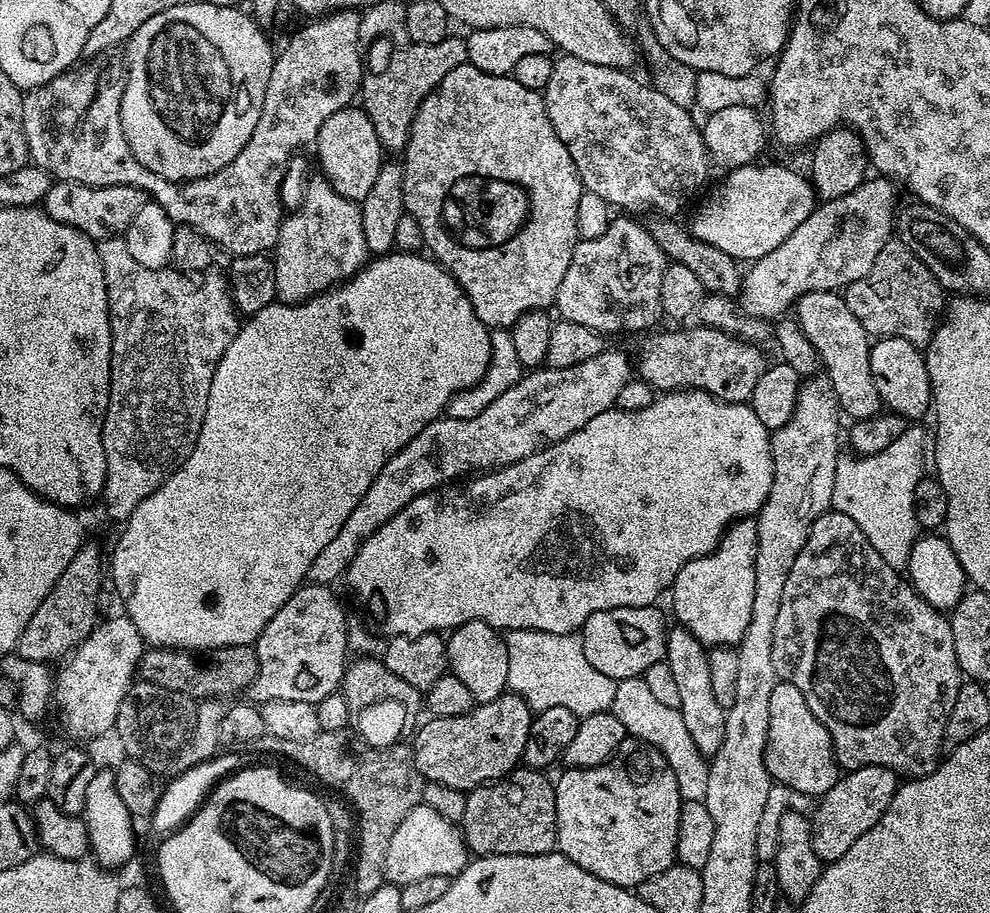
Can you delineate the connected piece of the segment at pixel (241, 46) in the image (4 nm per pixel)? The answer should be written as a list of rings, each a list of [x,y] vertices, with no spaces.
[[[174,6],[170,10],[162,10],[162,14],[154,14],[154,18],[149,18],[147,22],[142,22],[142,26],[138,26],[138,30],[134,30],[132,37],[126,42],[122,52],[122,59],[126,65],[126,83],[120,103],[122,130],[126,134],[126,142],[134,158],[138,158],[138,162],[142,162],[146,170],[177,182],[206,178],[230,166],[230,162],[234,162],[234,158],[242,154],[242,146],[250,142],[250,134],[254,134],[254,126],[258,126],[258,114],[262,114],[262,98],[266,98],[266,86],[270,82],[274,48],[272,52],[271,42],[264,37],[265,29],[247,11],[240,11],[239,7]]]

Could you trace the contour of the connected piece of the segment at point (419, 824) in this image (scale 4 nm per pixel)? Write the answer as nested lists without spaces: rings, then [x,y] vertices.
[[[419,804],[402,818],[394,838],[390,838],[390,847],[386,850],[386,870],[384,879],[387,883],[403,886],[418,882],[418,878],[435,876],[456,876],[470,859],[468,844],[464,841],[463,831],[453,821],[447,820],[430,806]]]

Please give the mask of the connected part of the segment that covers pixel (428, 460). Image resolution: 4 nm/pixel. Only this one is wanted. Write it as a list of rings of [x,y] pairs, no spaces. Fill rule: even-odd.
[[[612,346],[605,347],[604,351],[594,354],[594,358],[586,358],[586,362],[578,362],[578,366],[566,366],[565,368],[549,368],[541,366],[535,370],[524,374],[520,381],[510,390],[506,390],[490,403],[477,417],[474,418],[454,418],[445,415],[443,418],[431,420],[429,424],[420,431],[402,450],[395,452],[382,466],[378,478],[370,482],[370,490],[362,494],[362,502],[350,510],[350,518],[342,522],[342,530],[338,530],[336,537],[322,549],[322,554],[310,562],[310,570],[306,577],[309,584],[335,585],[335,580],[345,575],[348,571],[348,563],[358,554],[362,542],[374,534],[398,510],[402,510],[414,498],[418,498],[427,492],[435,492],[443,489],[447,480],[452,480],[455,476],[460,476],[463,472],[475,473],[477,470],[495,470],[502,468],[506,464],[513,464],[530,454],[546,448],[550,444],[556,444],[564,440],[574,430],[582,430],[590,418],[602,414],[606,410],[614,407],[618,394],[622,391],[622,386],[634,378],[634,360],[624,352]]]

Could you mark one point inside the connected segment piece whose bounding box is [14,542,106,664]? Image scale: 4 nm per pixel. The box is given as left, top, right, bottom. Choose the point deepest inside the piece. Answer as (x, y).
(67, 616)

